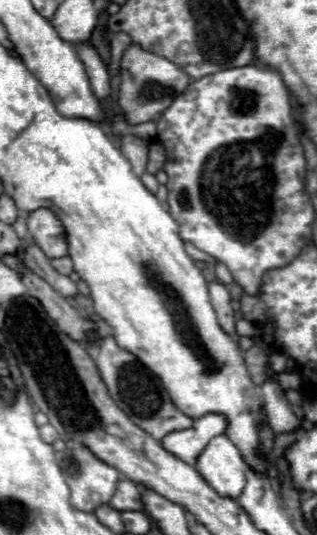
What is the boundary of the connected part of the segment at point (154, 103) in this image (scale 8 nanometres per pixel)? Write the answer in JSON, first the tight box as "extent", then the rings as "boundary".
{"extent":[118,45,190,125],"boundary":[[[132,45],[124,57],[122,57],[122,83],[120,83],[120,95],[118,95],[118,105],[130,125],[140,125],[152,121],[156,115],[160,115],[168,105],[172,105],[174,97],[182,93],[190,83],[188,73],[178,67],[176,63],[148,53],[140,49],[138,45]]]}

